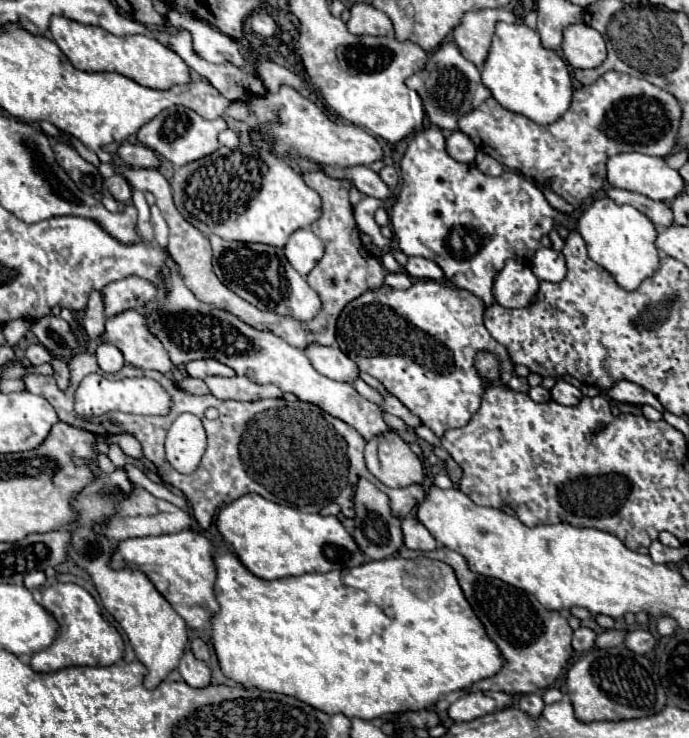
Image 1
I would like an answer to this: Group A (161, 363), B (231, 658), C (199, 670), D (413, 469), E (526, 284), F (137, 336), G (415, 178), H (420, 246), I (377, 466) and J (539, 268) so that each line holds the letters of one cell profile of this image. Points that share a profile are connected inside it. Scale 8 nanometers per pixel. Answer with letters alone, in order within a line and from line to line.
A F
B
C
D I
E
G H
J

